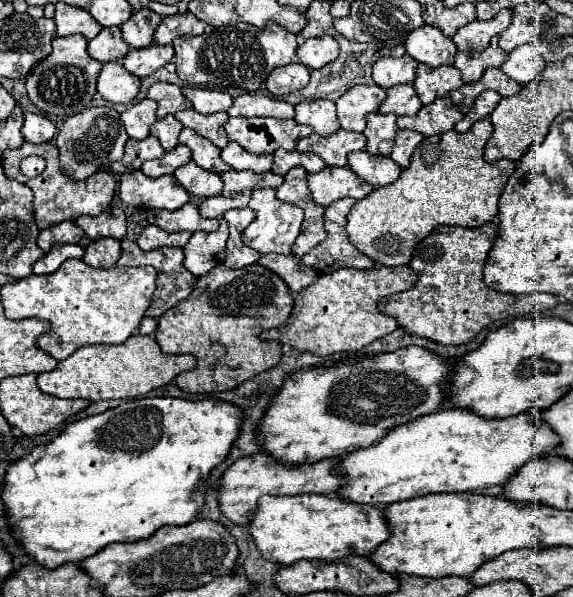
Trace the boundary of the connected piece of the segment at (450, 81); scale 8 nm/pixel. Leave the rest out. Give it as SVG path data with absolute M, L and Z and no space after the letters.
M420 63L416 79L414 79L414 89L424 105L432 103L438 97L448 95L452 89L460 89L462 85L464 85L462 75L452 65L428 67Z

